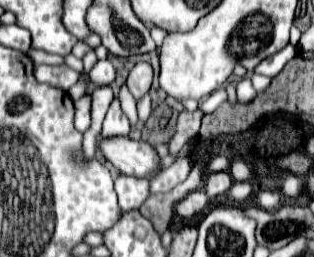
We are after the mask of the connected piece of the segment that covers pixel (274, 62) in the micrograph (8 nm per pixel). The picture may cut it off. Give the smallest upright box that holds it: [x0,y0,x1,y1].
[254,45,297,77]

